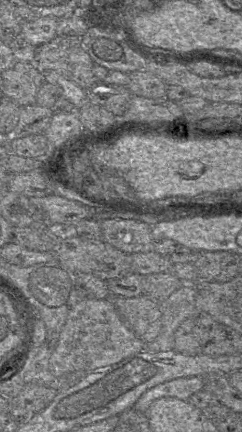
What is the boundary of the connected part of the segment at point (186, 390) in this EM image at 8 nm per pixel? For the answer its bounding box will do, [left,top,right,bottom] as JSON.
[133,376,204,412]

